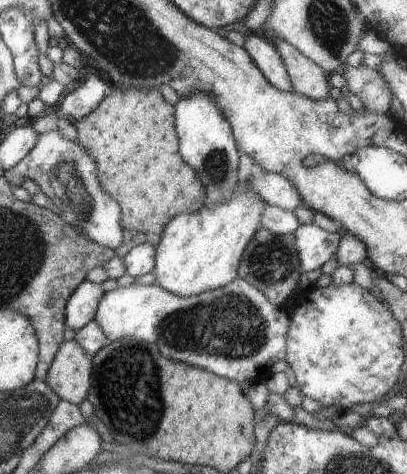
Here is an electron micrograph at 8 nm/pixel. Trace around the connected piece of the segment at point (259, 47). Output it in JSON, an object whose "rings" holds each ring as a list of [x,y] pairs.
{"rings":[[[259,35],[247,36],[243,48],[271,86],[279,90],[293,91],[281,55],[269,38]]]}

